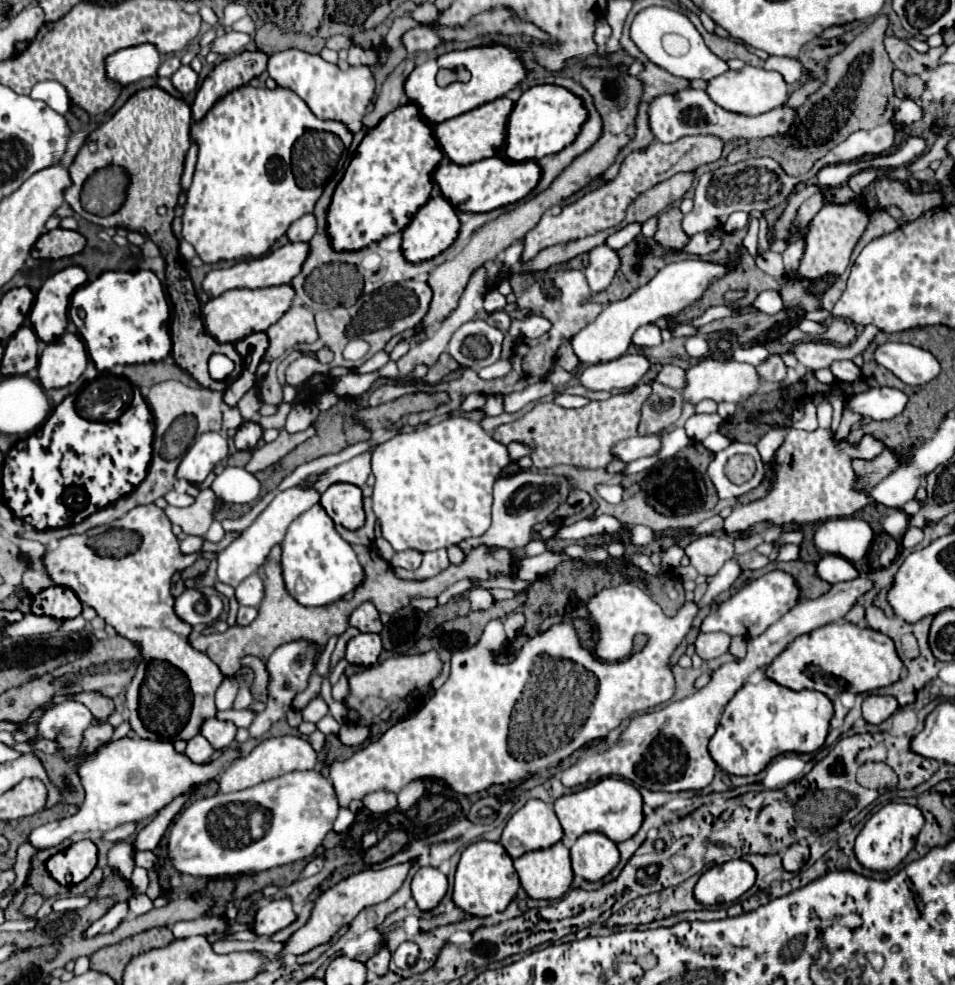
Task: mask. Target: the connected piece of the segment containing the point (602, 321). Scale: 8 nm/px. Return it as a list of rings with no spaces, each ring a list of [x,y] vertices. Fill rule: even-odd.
[[[738,246],[730,252],[730,264],[718,264],[718,262],[692,258],[692,260],[672,262],[672,264],[664,266],[662,270],[658,270],[658,274],[648,284],[634,290],[628,298],[608,304],[592,324],[588,324],[584,330],[580,330],[576,334],[572,346],[576,350],[578,360],[584,364],[602,364],[602,362],[610,362],[610,360],[624,356],[632,342],[632,334],[640,326],[656,322],[664,316],[676,314],[676,312],[684,310],[686,306],[692,306],[694,302],[698,302],[712,282],[716,282],[718,278],[724,278],[738,266],[740,256],[744,256],[744,254],[748,254],[748,250],[744,246]]]

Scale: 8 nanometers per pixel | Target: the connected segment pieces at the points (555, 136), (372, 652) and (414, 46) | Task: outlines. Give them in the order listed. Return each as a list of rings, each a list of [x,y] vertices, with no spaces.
[[[554,84],[532,86],[514,104],[514,110],[508,120],[504,154],[512,162],[524,162],[560,152],[576,140],[586,118],[588,118],[588,110],[584,108],[582,98],[572,94],[570,90],[564,90],[562,86],[554,86]]]
[[[358,634],[346,646],[346,660],[356,666],[376,664],[382,652],[382,642],[378,634]]]
[[[418,26],[418,28],[408,30],[402,36],[402,42],[408,48],[408,52],[412,52],[412,54],[418,52],[418,50],[430,52],[430,50],[434,50],[434,48],[438,48],[442,44],[438,34],[432,28],[428,28],[428,26]]]

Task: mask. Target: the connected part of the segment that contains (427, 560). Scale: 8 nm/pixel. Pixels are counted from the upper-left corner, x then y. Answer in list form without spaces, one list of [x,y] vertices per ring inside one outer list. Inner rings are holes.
[[[434,550],[434,552],[426,552],[424,554],[424,560],[422,560],[422,566],[418,570],[402,570],[402,568],[396,568],[394,574],[402,580],[426,580],[426,578],[432,578],[434,574],[442,572],[444,568],[450,566],[450,560],[448,560],[448,554],[446,550]]]

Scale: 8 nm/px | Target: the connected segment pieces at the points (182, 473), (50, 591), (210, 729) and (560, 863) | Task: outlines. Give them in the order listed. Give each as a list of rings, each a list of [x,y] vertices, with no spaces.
[[[206,432],[196,438],[196,442],[182,456],[176,478],[184,478],[192,484],[204,482],[214,466],[228,456],[226,438],[220,432]]]
[[[64,586],[44,588],[40,594],[34,596],[32,602],[32,614],[38,616],[44,614],[44,616],[68,620],[68,618],[76,618],[80,612],[82,612],[80,600],[76,598],[76,594],[72,594],[72,590]]]
[[[210,718],[202,724],[200,734],[214,746],[214,750],[224,750],[234,742],[236,736],[236,726],[234,722],[222,722],[216,718]]]
[[[564,842],[516,858],[514,868],[526,894],[536,900],[556,900],[572,884],[570,850]]]

